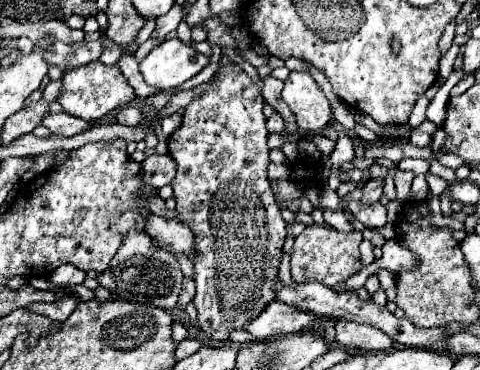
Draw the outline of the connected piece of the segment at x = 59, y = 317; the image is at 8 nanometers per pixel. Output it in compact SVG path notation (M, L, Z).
M60 294L60 298L56 302L40 302L40 304L30 304L28 310L38 312L40 316L46 316L54 322L64 322L76 308L76 304L80 302L80 298L76 294Z

